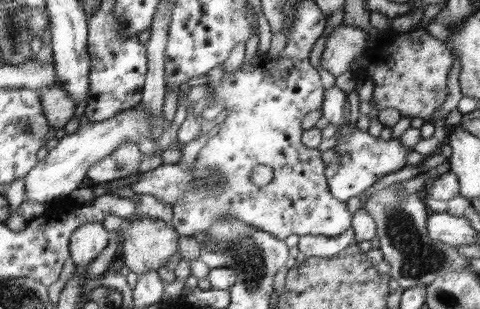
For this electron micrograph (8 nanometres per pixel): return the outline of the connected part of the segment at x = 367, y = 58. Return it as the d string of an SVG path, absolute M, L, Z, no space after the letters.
M342 22L327 35L320 63L335 77L349 71L355 79L360 76L373 81L377 110L393 107L401 117L418 117L433 124L435 113L446 103L447 77L455 59L459 61L451 45L443 37L429 33L426 27L392 31L390 36L379 36L371 43L365 29Z

